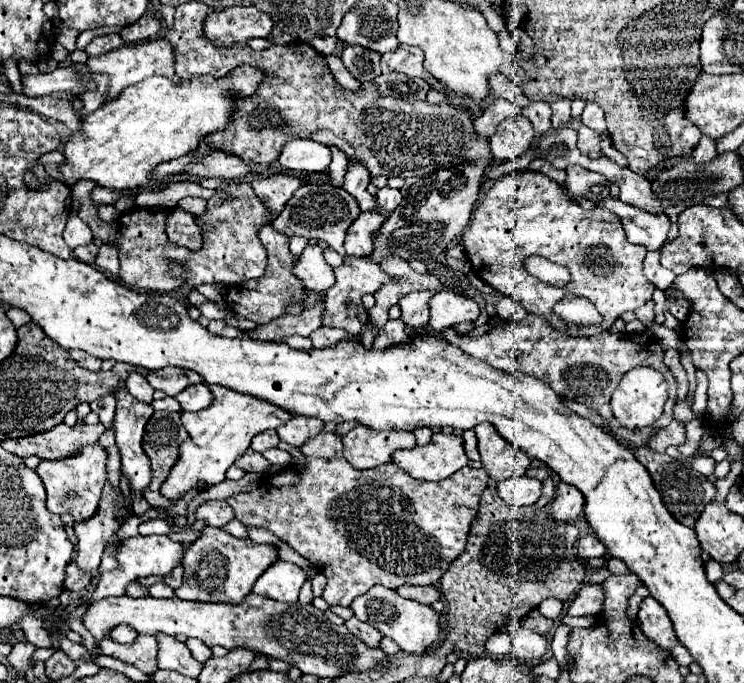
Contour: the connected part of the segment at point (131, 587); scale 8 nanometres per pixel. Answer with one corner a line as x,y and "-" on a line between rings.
133,580
133,582
127,584
125,594
131,596
131,598
141,598
141,596
149,596
149,588
145,588
145,586
141,586
137,580

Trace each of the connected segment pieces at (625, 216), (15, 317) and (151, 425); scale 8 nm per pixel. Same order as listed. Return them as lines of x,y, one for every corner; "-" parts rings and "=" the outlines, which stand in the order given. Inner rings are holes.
611,196
603,200
603,208
615,212
621,218
629,242
643,244
647,246
647,250
657,250
667,240
667,232
671,228
671,220
667,214
651,216
651,212
645,212
=
9,308
7,310
7,318
19,328
19,326
23,326
23,324
27,324
29,320
31,320
31,316
25,312
25,310
21,310
21,308
=
155,412
145,428
145,436
143,436
143,450
145,454
151,458
151,468
153,468
153,480
149,484
149,488
143,492
145,500
155,506
155,508
163,508
169,510
177,516
187,516
189,504
191,500
199,494
199,492
189,492
189,496
183,496
181,500
177,500
177,504
169,504
169,500
165,500
161,496
161,484
165,482
165,476
169,476
169,468
173,468
173,464
177,462
177,456
181,452
181,442
187,438
189,434
185,432
185,426
181,424
181,412

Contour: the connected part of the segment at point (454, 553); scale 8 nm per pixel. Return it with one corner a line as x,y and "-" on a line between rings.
321,432
319,436
307,440
303,446
301,446
301,452
307,456
307,464
305,466
291,466
287,468
283,474
277,474
277,476
271,476
267,474
259,486
251,492
245,492
245,494
233,494
231,498
227,498
229,506
233,508
237,520
241,520
245,526
261,526
261,528
267,528
271,530
277,538
281,538
283,542
287,542
293,550
297,550
303,558
307,558
319,572
323,572
327,576
327,588
323,592
323,600
331,606
331,604
339,604
339,606
351,606
351,602
365,594
369,588
373,588
375,584
381,584
385,588
391,588
395,590
397,586
403,586
403,584
437,584
439,578
447,572
449,564
465,550
465,544
467,544
467,534
469,534
469,524
471,520
475,518
477,514
477,506
479,506
479,494
487,488
487,480
489,480
489,474
483,470
483,468
471,468
471,466
465,466
461,470
457,470
453,476
441,480
441,482
423,482
423,480
417,480
417,478
411,478
407,472
401,472
401,468
397,468
393,462
389,464
383,464
383,466
377,466
373,470
355,470
343,456
343,444
342,437
337,432

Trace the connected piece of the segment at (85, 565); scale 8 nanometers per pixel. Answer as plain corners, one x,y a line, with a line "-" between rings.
109,482
103,486
99,512
89,518
87,522
75,522
75,534
79,538
79,554
77,554
77,566
83,572
95,572
99,568
103,546
115,536
119,530
119,516
115,512
115,504
129,504
129,498
123,498
119,490
111,488

